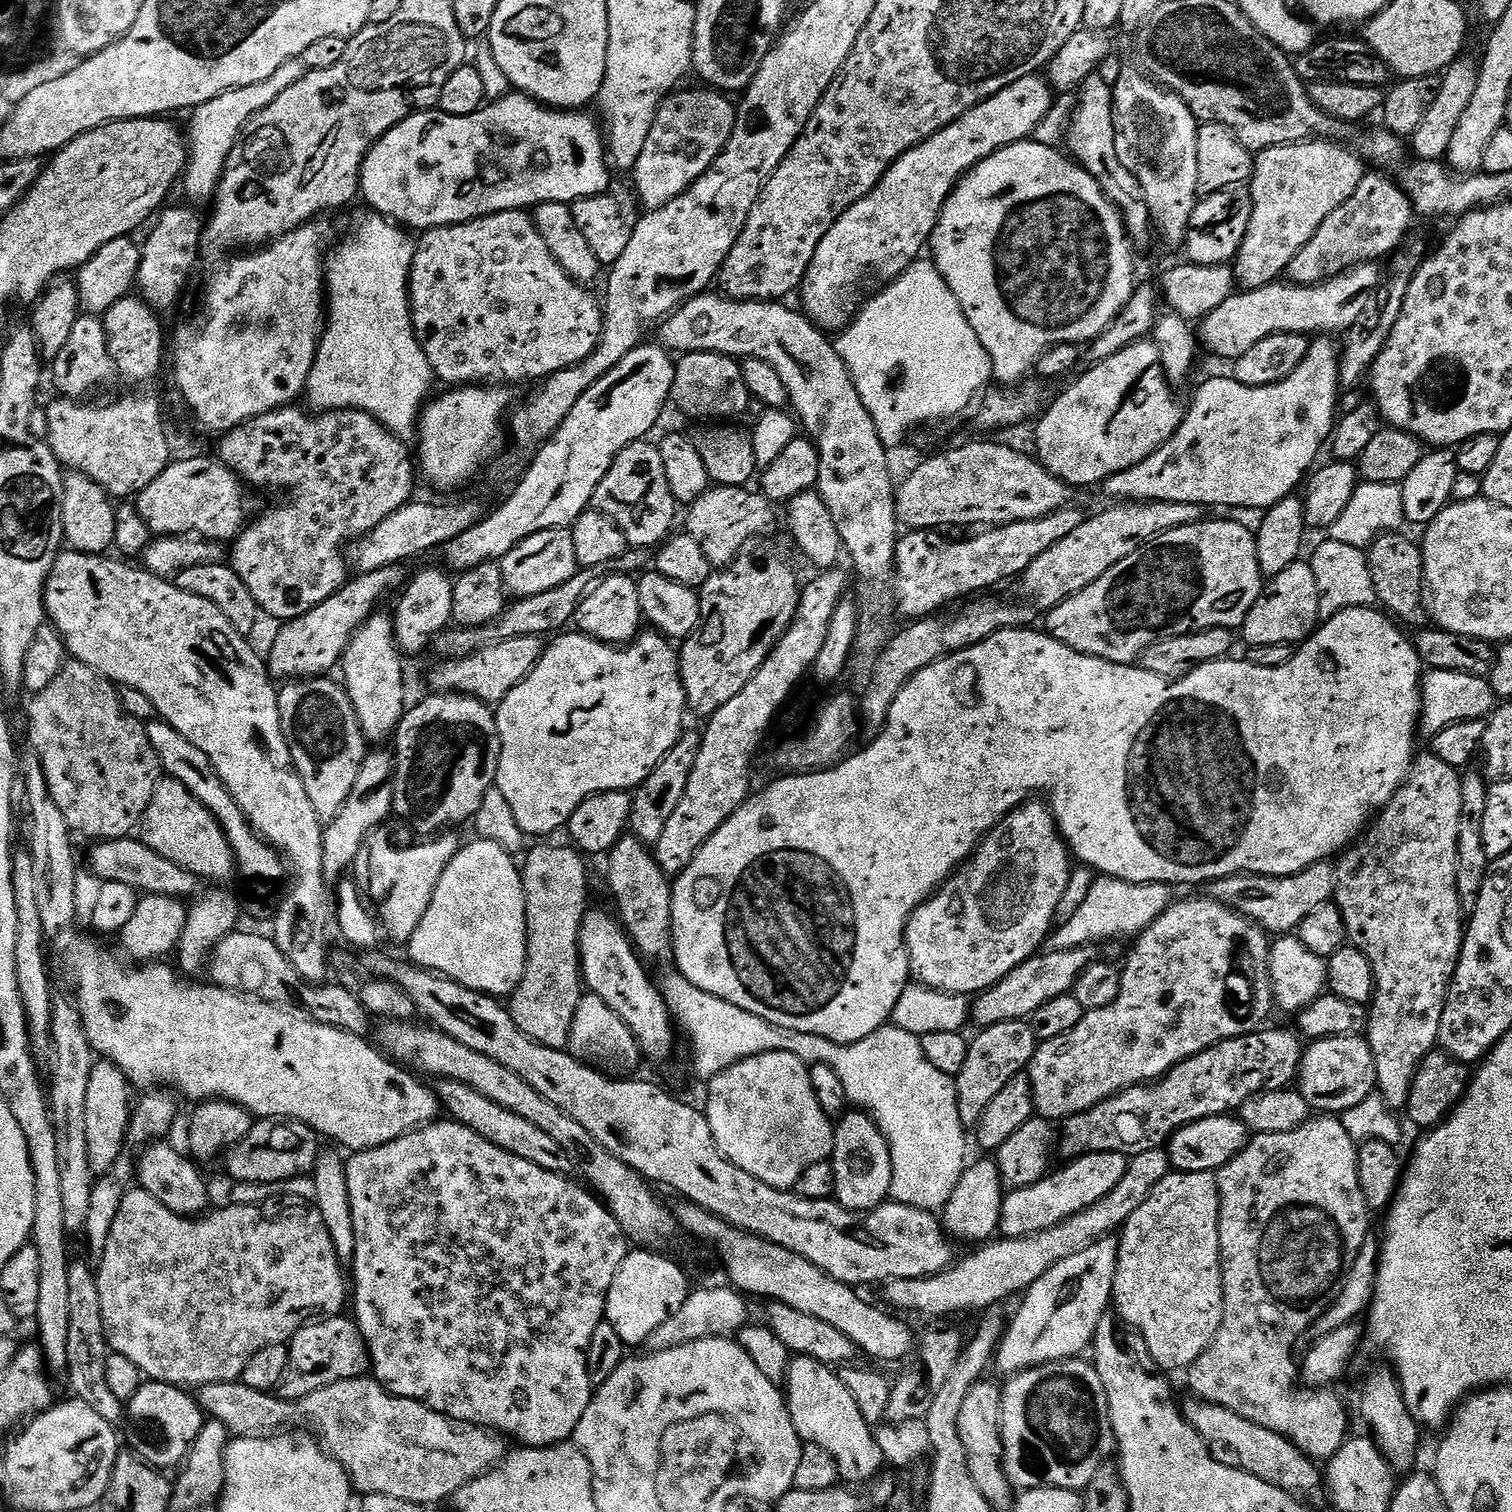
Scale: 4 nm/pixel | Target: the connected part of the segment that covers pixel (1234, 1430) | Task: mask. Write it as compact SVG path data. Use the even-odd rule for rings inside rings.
M1188 1398L1188 1401L1183 1401L1182 1411L1184 1413L1184 1417L1190 1422L1190 1426L1194 1426L1194 1430L1198 1435L1202 1438L1202 1442L1207 1446L1208 1452L1214 1457L1218 1462L1222 1462L1226 1466L1230 1466L1231 1468L1237 1468L1238 1470L1242 1470L1246 1474L1254 1474L1254 1478L1262 1478L1262 1482L1270 1482L1270 1486L1278 1486L1284 1492L1291 1492L1293 1496L1297 1498L1308 1498L1304 1496L1316 1496L1321 1495L1322 1492L1322 1472L1318 1469L1317 1461L1311 1460L1305 1452L1298 1450L1295 1446L1292 1445L1290 1440L1285 1439L1284 1436L1279 1436L1278 1434L1274 1434L1273 1431L1266 1430L1264 1426L1258 1426L1253 1422L1253 1420L1247 1420L1246 1418L1242 1418L1238 1414L1234 1414L1234 1410L1226 1410L1224 1406L1221 1404L1211 1404L1210 1402L1206 1402L1205 1400L1197 1400L1195 1398Z

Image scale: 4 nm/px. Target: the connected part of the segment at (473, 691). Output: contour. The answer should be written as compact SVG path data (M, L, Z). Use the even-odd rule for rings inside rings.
M523 636L513 640L503 640L490 648L484 648L469 656L457 656L455 660L441 659L440 665L432 672L432 684L437 693L455 692L462 696L473 696L475 700L489 706L499 706L523 682L530 670L539 662L546 644L539 636Z

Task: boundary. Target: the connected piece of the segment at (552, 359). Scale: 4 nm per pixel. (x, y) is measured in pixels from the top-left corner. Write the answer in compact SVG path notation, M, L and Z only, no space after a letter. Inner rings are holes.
M527 211L499 212L493 216L483 216L468 224L451 224L445 228L431 228L416 240L416 253L412 263L412 273L408 279L408 299L412 302L412 325L418 342L432 367L437 381L445 380L448 386L480 386L487 382L492 386L513 386L524 384L527 380L543 382L549 376L558 374L578 362L582 362L600 345L600 335L604 330L604 314L599 299L591 296L589 289L577 284L554 262L554 254L546 250L542 234L538 234L533 217Z

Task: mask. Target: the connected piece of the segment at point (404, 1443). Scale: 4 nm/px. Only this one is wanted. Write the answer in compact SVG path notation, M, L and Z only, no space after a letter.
M367 1375L334 1382L334 1386L326 1386L301 1400L285 1400L270 1392L250 1390L250 1386L235 1380L199 1389L198 1399L205 1417L222 1422L222 1426L226 1426L236 1438L263 1438L285 1430L307 1430L324 1451L344 1467L353 1489L364 1496L389 1496L402 1498L402 1502L431 1506L447 1496L448 1499L455 1497L457 1490L492 1471L510 1452L507 1439L497 1439L491 1431L475 1426L461 1426L441 1412L430 1410L422 1402L390 1394Z

